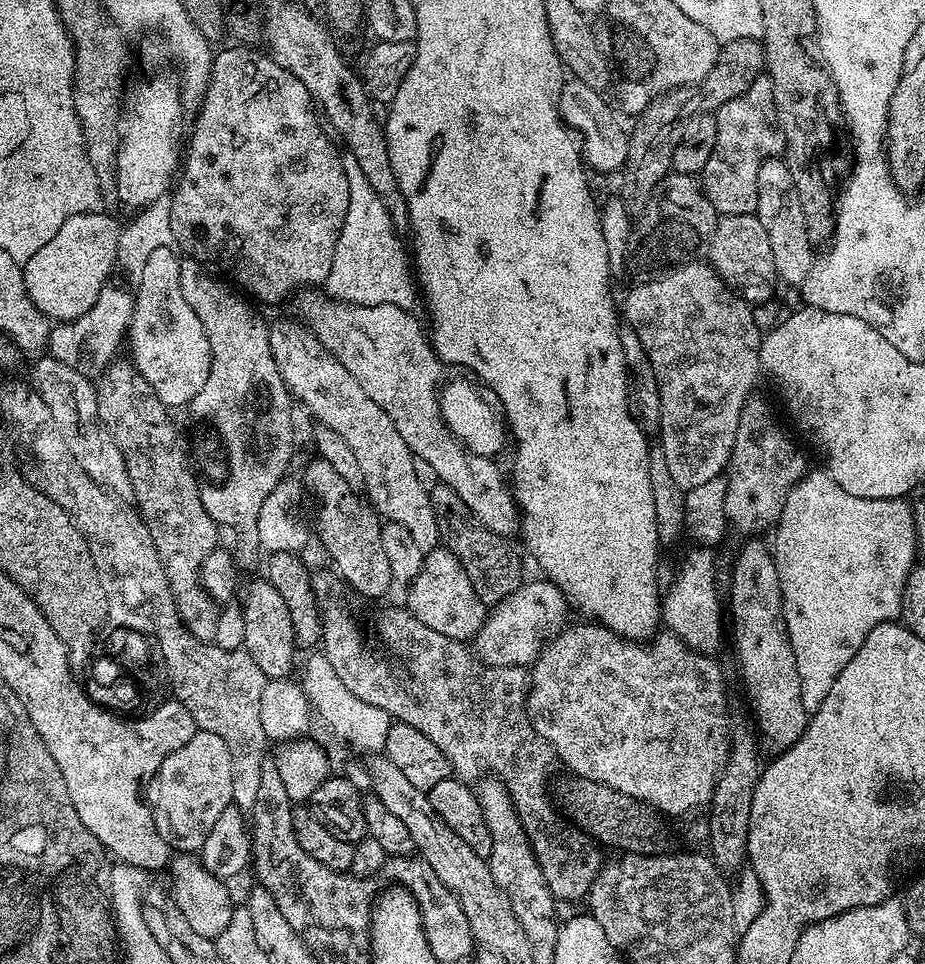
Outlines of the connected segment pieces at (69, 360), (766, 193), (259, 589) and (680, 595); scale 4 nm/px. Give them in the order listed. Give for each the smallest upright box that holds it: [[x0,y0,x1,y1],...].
[[47,282,134,374],[755,158,814,286],[242,578,298,680],[661,546,722,655]]

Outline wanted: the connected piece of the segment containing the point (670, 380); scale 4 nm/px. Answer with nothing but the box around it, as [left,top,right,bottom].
[622,262,762,492]

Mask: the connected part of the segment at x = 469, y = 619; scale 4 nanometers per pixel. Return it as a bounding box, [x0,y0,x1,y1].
[407,546,486,642]

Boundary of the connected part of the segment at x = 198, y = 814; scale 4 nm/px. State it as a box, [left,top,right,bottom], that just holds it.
[146,730,232,854]

